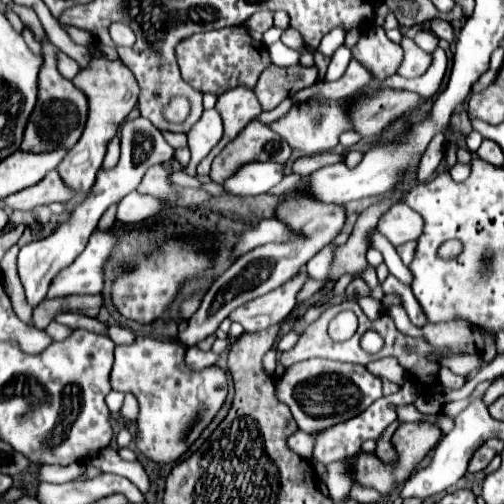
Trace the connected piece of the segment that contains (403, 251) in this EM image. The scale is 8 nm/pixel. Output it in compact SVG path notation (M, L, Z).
M407 241L407 243L399 245L399 247L397 247L397 253L399 253L399 257L403 259L403 263L409 265L411 259L413 259L413 253L415 253L415 241Z

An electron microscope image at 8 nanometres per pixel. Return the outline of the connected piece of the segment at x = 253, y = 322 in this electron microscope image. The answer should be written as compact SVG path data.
M301 269L297 275L293 275L281 287L235 309L229 315L231 321L239 321L243 325L243 329L249 333L267 329L267 327L283 321L297 305L297 293L303 289L307 279L309 279L307 269Z

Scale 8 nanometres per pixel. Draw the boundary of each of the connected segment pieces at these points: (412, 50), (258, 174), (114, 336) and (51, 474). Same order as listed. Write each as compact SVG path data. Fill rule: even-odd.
M403 37L399 41L401 49L403 49L403 63L399 65L397 73L405 79L413 79L413 77L419 77L427 71L427 67L431 65L431 55L421 51L409 37Z
M249 163L247 169L241 169L237 177L231 177L223 183L225 191L231 195L263 195L283 179L283 165L279 163Z
M111 325L111 327L107 327L107 337L119 345L119 343L131 343L135 339L135 333L125 327Z
M71 463L67 467L41 465L39 467L39 479L49 481L49 483L67 483L67 481L73 481L73 479L81 477L85 473L85 469L87 467L83 463Z

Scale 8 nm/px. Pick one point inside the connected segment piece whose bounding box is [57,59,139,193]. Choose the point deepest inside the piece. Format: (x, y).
(112, 91)

